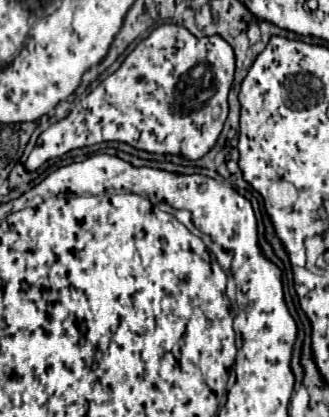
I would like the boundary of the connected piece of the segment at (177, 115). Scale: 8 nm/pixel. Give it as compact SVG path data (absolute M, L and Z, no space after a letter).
M165 23L159 25L147 39L143 39L133 53L123 61L123 65L99 83L87 97L83 97L77 107L61 121L51 125L37 139L35 149L31 151L25 167L29 171L41 167L47 159L61 157L63 153L101 143L101 141L125 141L137 149L149 153L171 153L183 155L191 161L203 157L217 141L223 123L227 119L227 95L235 77L235 55L231 45L219 37L195 37L181 25Z

